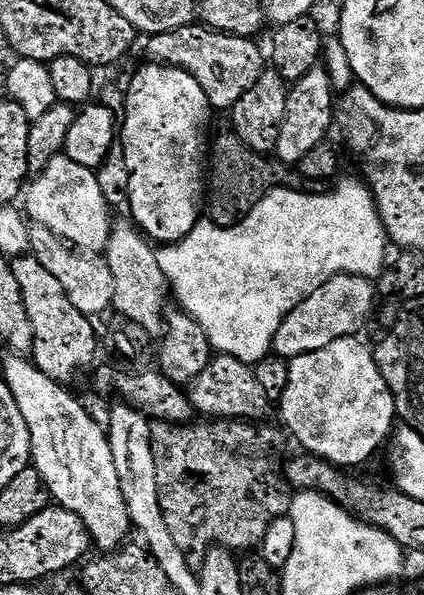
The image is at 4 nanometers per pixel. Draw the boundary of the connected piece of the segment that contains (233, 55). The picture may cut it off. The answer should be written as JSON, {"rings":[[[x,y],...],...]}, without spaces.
{"rings":[[[191,22],[184,28],[168,33],[149,35],[146,42],[149,61],[181,68],[198,78],[198,86],[206,90],[206,98],[216,110],[232,109],[238,98],[242,98],[242,94],[246,94],[246,90],[250,90],[250,86],[254,86],[254,82],[258,82],[258,78],[266,71],[265,53],[264,56],[260,53],[255,39],[214,32],[200,22]]]}

